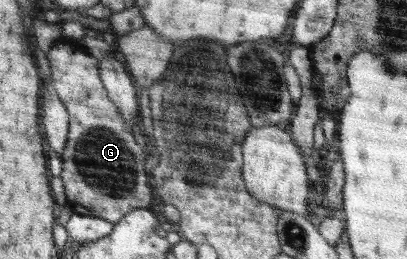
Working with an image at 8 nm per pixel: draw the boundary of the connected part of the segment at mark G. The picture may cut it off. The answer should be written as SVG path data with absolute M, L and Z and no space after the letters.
M75 40L59 41L48 54L50 72L52 72L52 86L60 100L64 102L70 114L70 130L68 142L62 152L64 170L60 174L66 190L66 205L77 215L98 217L116 224L124 216L136 208L147 208L152 200L148 178L144 172L147 154L134 142L132 130L128 128L118 107L111 101L107 90L102 88L102 76L99 74L99 59L90 56L82 50L80 42Z

